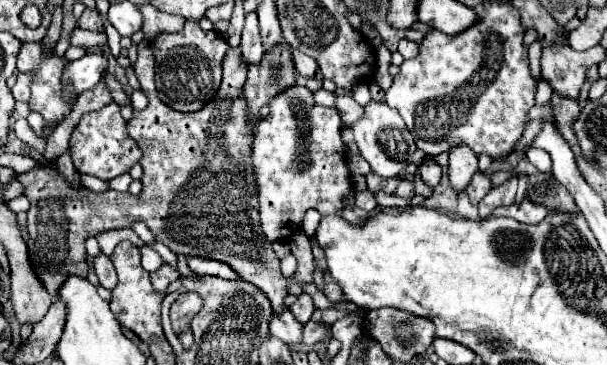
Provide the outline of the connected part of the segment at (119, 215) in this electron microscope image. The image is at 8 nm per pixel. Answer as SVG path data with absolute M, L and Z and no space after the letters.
M141 41L137 45L137 61L135 73L139 77L141 89L145 91L149 105L145 111L133 111L133 117L127 121L127 133L129 137L139 145L143 151L141 167L143 167L143 189L139 195L131 193L119 193L113 189L95 193L91 189L77 189L71 187L59 171L49 163L39 163L19 175L17 179L25 185L25 195L31 201L31 207L27 211L27 229L29 229L29 255L31 263L41 275L47 291L51 295L57 293L57 287L69 277L69 275L87 275L87 251L85 251L85 239L109 229L123 229L131 223L143 221L151 229L151 233L167 245L175 255L183 257L203 257L203 259L217 259L223 263L229 263L241 277L255 287L261 287L261 291L267 295L275 311L281 311L283 297L287 295L287 283L279 271L279 259L275 257L275 251L271 243L265 239L261 227L259 227L259 215L257 215L257 187L253 183L253 163L251 163L251 143L253 143L253 131L245 127L245 101L241 99L241 87L247 79L247 67L241 67L241 55L237 57L237 49L231 49L225 63L223 63L223 83L219 87L219 93L215 95L213 103L207 103L201 111L195 113L179 113L169 109L155 93L153 83L153 65L155 57L149 49L149 41Z

